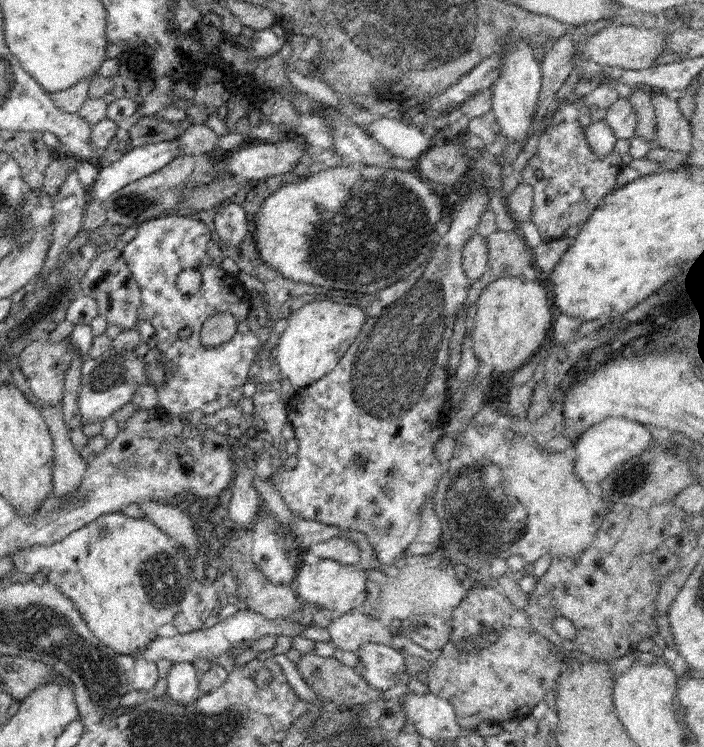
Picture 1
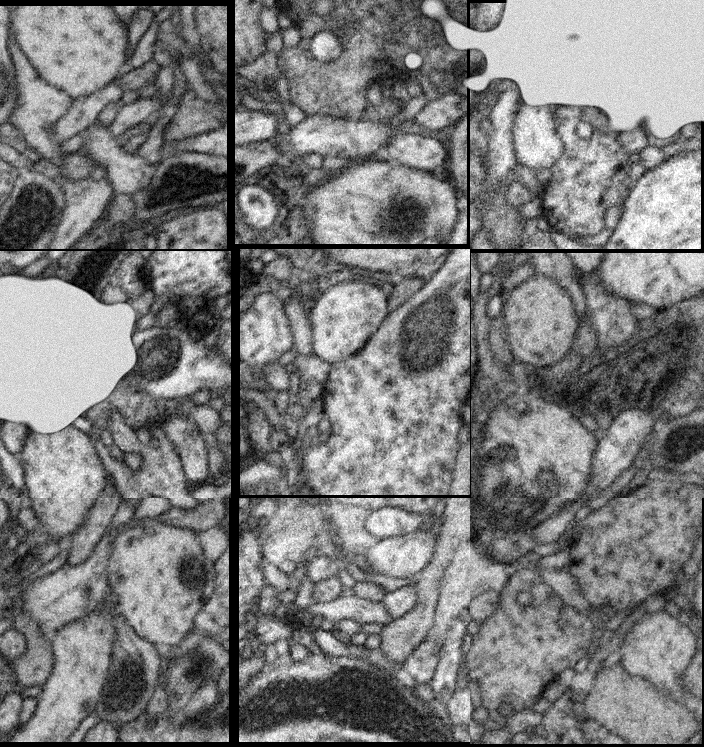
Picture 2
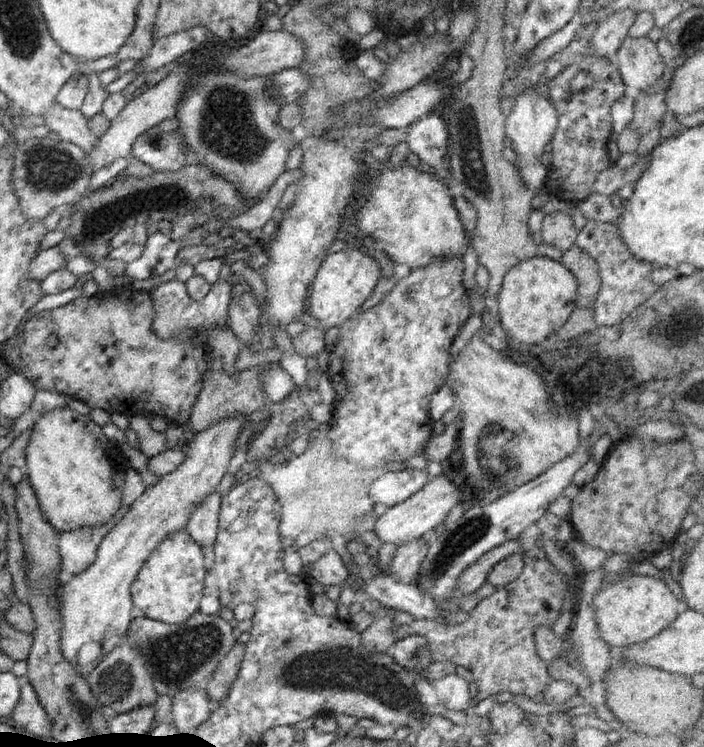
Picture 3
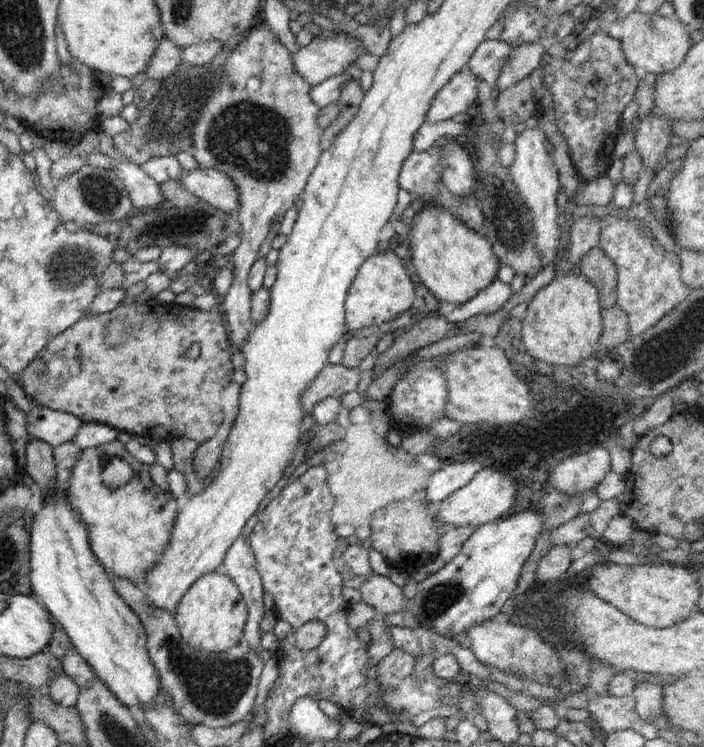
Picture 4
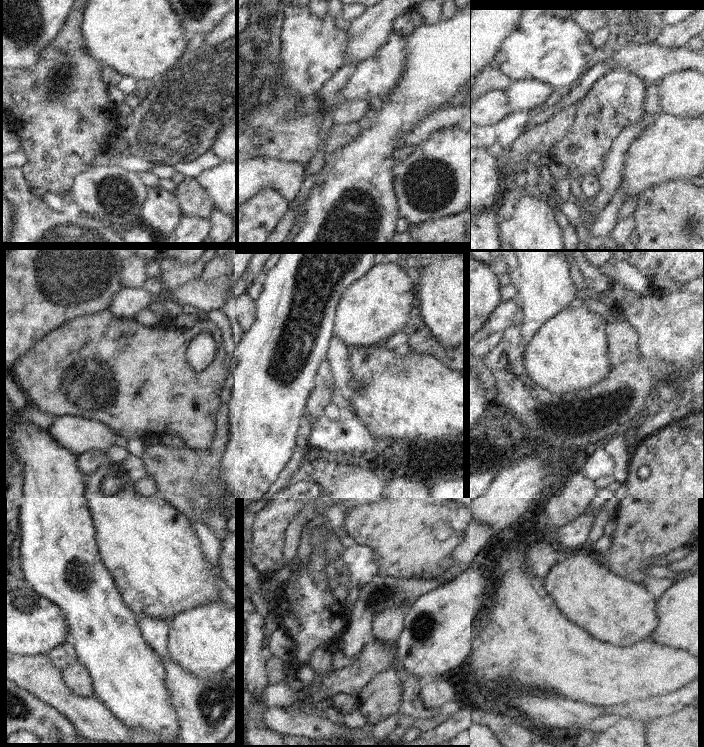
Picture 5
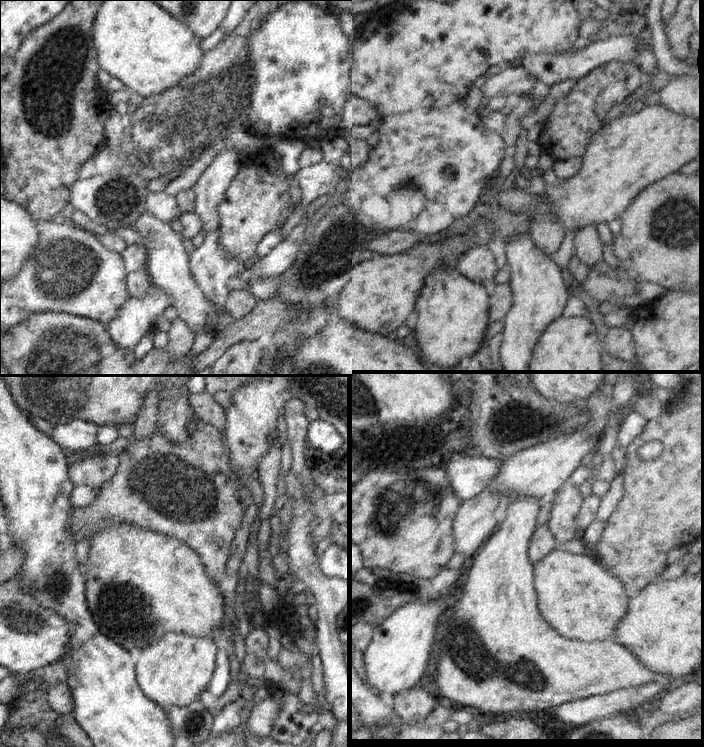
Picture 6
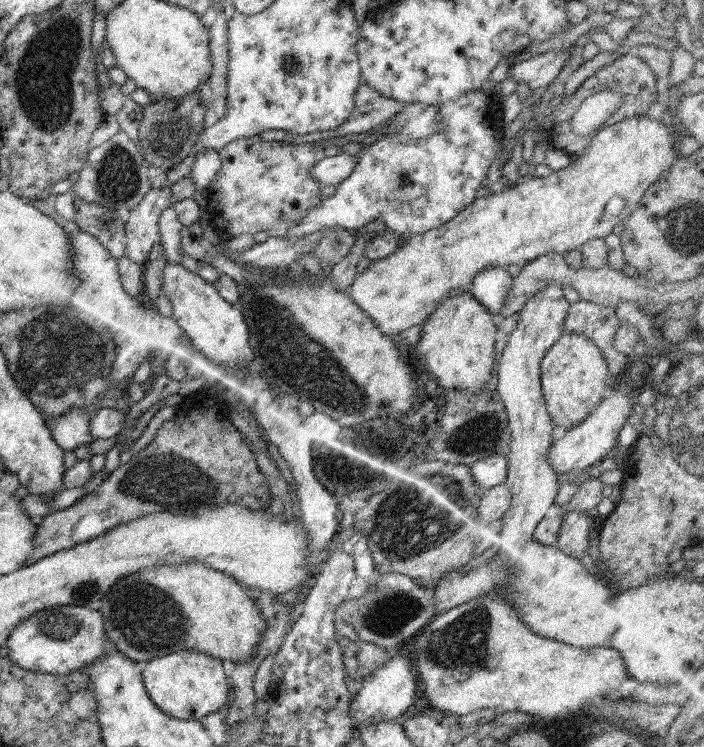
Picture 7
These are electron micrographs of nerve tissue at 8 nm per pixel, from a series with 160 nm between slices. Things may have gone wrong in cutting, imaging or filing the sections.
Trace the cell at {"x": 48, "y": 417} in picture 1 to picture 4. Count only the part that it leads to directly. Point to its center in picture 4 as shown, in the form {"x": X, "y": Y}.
{"x": 220, "y": 691}

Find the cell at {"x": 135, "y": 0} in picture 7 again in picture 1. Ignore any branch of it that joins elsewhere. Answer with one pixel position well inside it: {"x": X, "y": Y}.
{"x": 58, "y": 29}

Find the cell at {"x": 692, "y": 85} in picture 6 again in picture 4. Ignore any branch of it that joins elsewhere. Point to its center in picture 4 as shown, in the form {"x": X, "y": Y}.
{"x": 651, "y": 43}

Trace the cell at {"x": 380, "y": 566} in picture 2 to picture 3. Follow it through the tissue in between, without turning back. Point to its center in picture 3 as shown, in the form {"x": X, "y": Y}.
{"x": 427, "y": 510}

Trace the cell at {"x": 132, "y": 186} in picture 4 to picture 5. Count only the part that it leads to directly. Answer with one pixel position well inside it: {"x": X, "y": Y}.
{"x": 161, "y": 212}

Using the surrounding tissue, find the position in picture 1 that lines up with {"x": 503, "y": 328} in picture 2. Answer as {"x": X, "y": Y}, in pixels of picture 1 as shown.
{"x": 478, "y": 339}

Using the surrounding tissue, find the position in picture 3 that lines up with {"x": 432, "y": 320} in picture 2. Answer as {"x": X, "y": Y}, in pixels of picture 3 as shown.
{"x": 422, "y": 293}

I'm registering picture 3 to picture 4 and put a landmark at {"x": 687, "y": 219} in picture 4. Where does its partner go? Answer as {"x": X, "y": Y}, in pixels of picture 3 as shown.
{"x": 675, "y": 220}

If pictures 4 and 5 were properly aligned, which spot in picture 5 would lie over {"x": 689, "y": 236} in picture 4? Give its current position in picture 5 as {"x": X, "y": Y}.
{"x": 691, "y": 261}

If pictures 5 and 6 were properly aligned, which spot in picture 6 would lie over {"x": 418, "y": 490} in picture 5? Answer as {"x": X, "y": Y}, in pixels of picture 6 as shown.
{"x": 410, "y": 482}

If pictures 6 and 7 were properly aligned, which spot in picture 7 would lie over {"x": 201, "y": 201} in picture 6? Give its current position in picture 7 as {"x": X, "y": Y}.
{"x": 197, "y": 198}

